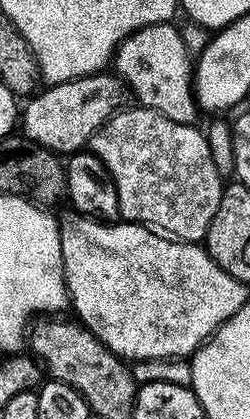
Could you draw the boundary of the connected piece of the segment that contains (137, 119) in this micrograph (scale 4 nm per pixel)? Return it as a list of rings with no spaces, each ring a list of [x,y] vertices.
[[[126,107],[107,119],[99,131],[95,131],[88,148],[99,155],[99,159],[103,159],[115,183],[115,191],[119,195],[119,211],[126,222],[152,227],[178,241],[204,242],[207,227],[211,227],[211,219],[215,215],[215,207],[219,207],[223,180],[217,174],[213,153],[197,127],[175,123],[154,109]]]

